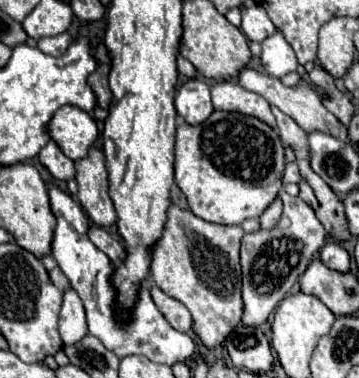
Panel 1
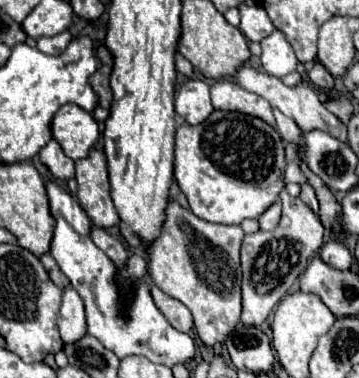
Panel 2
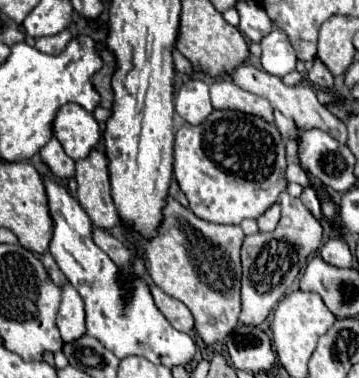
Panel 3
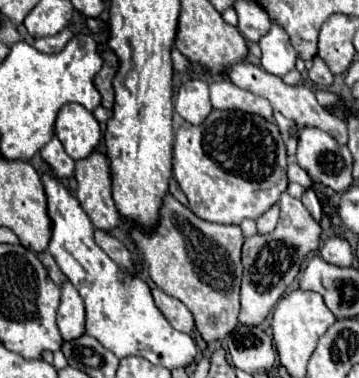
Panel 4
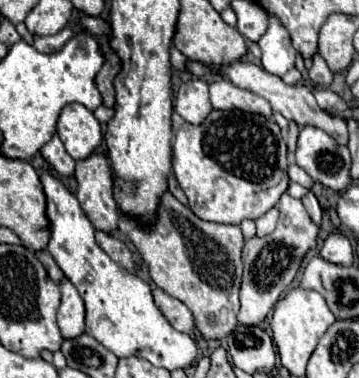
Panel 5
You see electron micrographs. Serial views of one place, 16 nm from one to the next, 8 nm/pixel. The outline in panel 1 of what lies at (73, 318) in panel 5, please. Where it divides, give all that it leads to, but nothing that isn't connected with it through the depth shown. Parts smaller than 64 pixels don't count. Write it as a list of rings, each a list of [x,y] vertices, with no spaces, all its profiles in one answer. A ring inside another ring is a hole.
[[[68,288],[64,292],[58,328],[60,328],[60,338],[64,344],[76,344],[88,334],[84,306],[82,306],[82,300],[74,288]]]

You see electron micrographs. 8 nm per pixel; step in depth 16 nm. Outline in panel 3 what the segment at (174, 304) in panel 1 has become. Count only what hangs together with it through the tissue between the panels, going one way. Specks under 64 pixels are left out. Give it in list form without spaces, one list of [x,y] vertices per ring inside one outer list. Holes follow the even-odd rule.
[[[152,288],[152,296],[154,296],[154,302],[158,306],[158,310],[166,316],[166,320],[180,332],[190,332],[194,328],[194,320],[192,320],[192,314],[190,310],[176,298],[164,294],[160,288]]]

